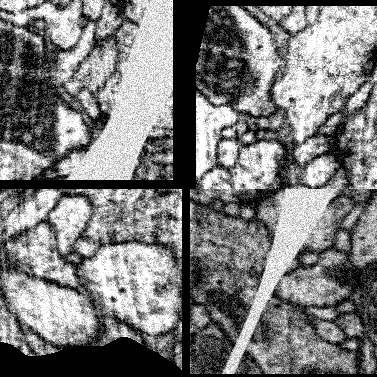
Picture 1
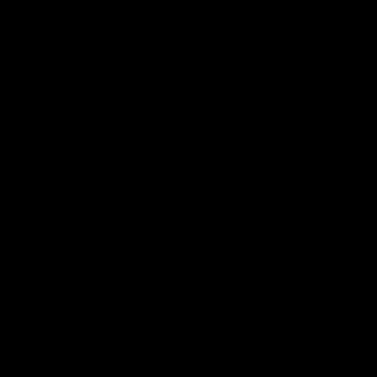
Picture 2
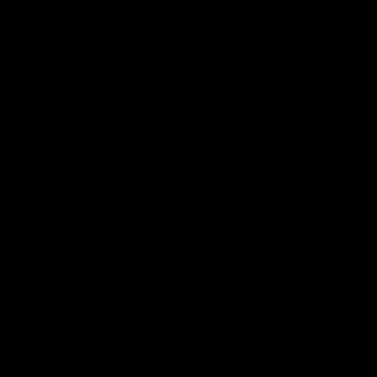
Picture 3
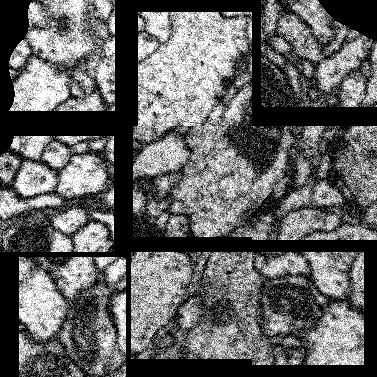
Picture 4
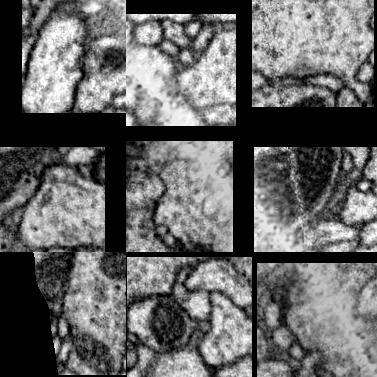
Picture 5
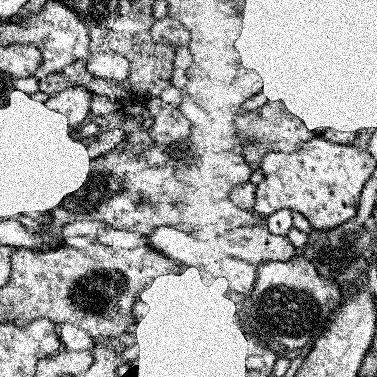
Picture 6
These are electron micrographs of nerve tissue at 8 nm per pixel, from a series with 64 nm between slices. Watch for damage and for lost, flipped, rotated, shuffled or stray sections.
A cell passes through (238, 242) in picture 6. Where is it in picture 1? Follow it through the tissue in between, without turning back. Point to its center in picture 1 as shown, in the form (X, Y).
(66, 220)

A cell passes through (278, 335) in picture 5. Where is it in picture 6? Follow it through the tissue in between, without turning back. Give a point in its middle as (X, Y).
(171, 32)

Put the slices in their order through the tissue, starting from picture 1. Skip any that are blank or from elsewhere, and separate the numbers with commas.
1, 5, 4, 6

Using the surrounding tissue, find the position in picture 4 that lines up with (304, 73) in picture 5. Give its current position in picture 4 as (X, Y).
(220, 93)

